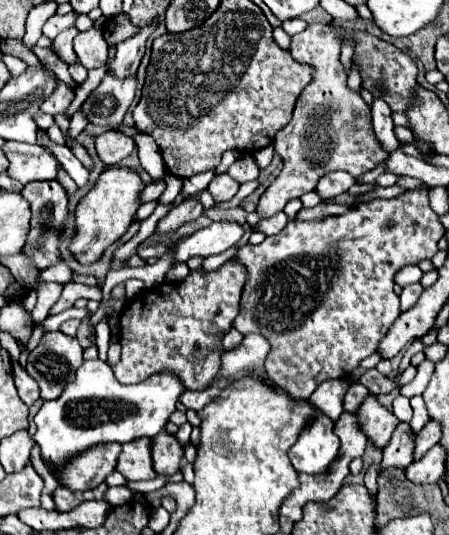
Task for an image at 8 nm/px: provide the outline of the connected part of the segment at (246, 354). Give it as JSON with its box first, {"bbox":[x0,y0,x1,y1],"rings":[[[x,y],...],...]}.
{"bbox":[217,334,269,380],"rings":[[[245,334],[245,340],[239,348],[229,350],[223,354],[223,364],[221,364],[221,374],[217,378],[233,378],[239,380],[247,374],[267,378],[263,360],[269,352],[269,342],[261,334]]]}

